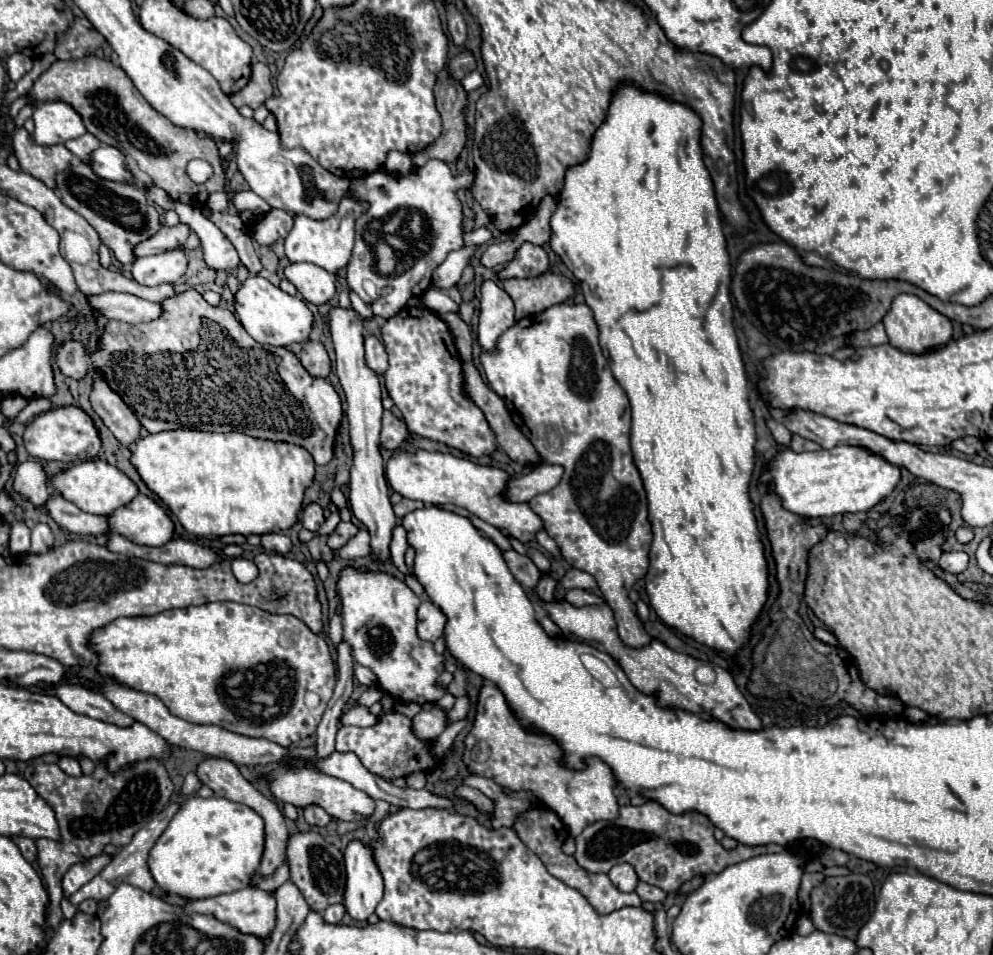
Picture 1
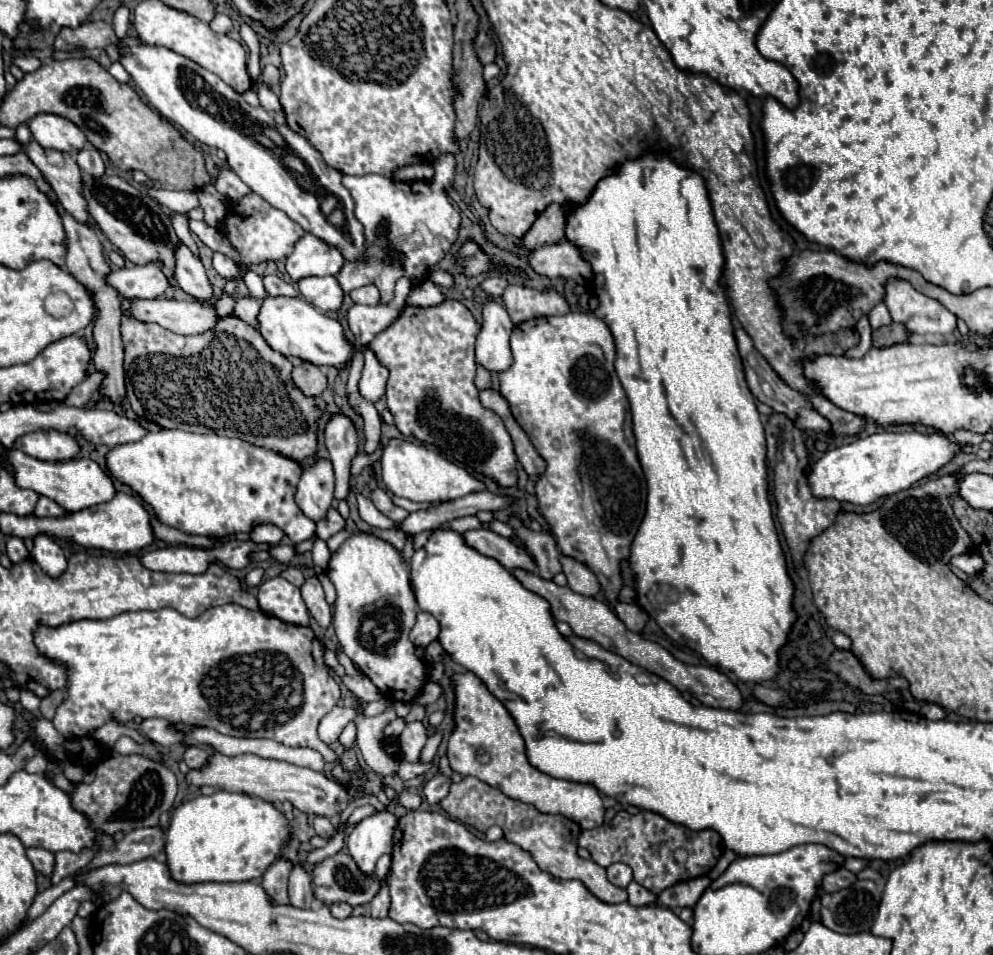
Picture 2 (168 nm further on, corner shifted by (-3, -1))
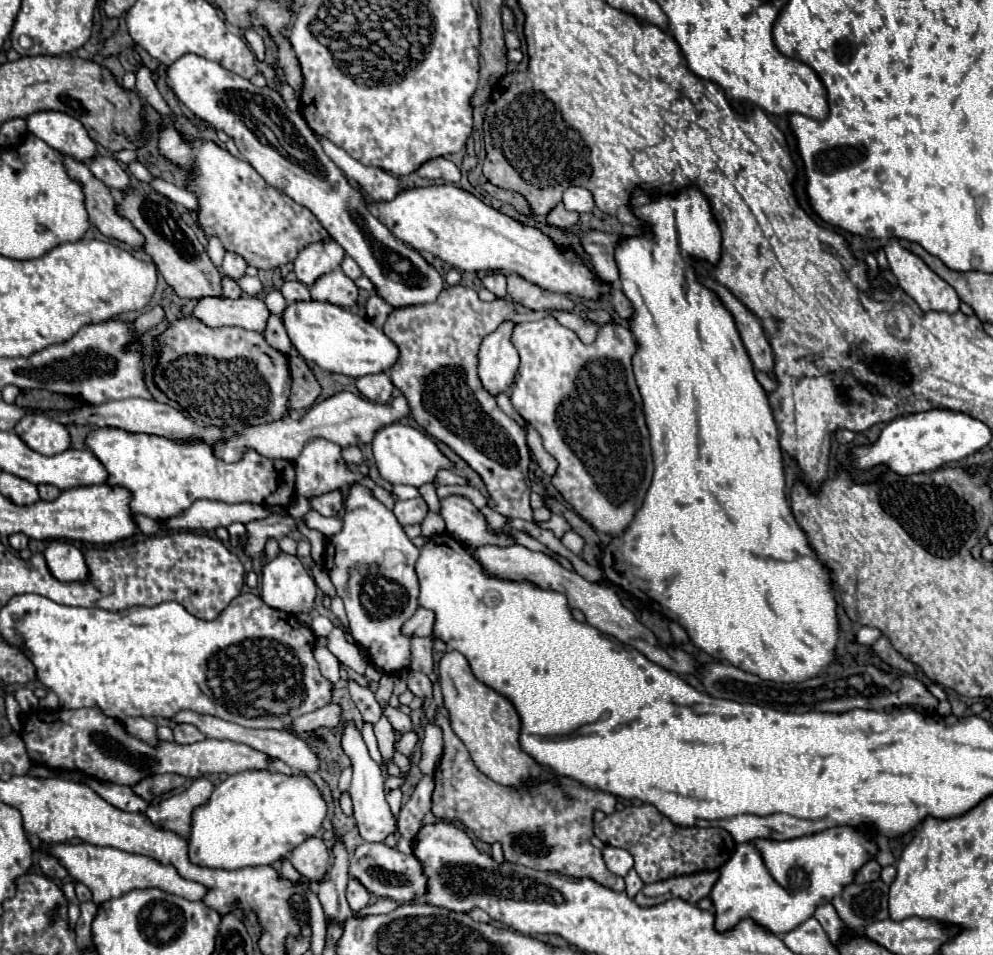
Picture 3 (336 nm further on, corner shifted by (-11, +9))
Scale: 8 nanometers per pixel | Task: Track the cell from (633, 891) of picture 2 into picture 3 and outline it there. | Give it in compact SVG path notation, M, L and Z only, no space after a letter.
M631 869L631 871L625 875L625 893L627 893L629 897L635 897L637 891L641 891L641 889L643 889L643 881L641 881L639 875Z

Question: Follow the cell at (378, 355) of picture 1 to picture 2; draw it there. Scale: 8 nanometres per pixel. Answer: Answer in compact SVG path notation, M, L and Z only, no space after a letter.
M367 347L367 351L365 351L365 369L363 369L363 377L359 381L361 397L375 403L385 393L387 379L389 379L389 369Z

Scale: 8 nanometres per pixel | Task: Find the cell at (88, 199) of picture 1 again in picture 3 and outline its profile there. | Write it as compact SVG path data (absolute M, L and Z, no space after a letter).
M127 191L123 195L123 203L117 205L117 211L127 217L143 235L145 235L145 251L153 257L163 279L175 289L179 297L199 301L203 297L221 297L221 273L211 263L205 245L197 239L193 229L181 219L181 213L173 201L159 193L137 195L135 191Z

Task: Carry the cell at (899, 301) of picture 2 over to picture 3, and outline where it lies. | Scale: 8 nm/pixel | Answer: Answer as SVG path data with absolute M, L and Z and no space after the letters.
M891 237L889 243L885 243L885 255L889 261L889 269L893 271L893 275L899 281L899 287L923 309L923 311L947 311L947 313L955 313L959 311L959 297L955 293L955 289L943 281L939 275L935 275L925 263L923 259L919 259L917 255L913 255L911 251L907 251L897 237Z

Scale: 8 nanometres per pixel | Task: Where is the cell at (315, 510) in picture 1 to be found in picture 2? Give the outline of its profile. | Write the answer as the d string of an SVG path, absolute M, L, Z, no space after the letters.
M317 459L311 467L303 465L301 481L297 485L297 505L311 521L321 521L333 503L333 467L325 459Z

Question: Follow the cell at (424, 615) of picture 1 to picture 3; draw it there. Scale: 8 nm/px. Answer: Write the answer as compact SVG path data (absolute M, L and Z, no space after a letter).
M419 607L415 611L415 615L401 627L401 633L405 637L431 637L433 623L435 623L435 615L429 609Z

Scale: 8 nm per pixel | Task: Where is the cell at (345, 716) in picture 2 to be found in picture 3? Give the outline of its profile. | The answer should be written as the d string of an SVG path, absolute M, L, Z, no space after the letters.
M325 705L313 713L301 715L299 719L293 719L287 727L295 733L303 733L303 731L311 731L317 727L339 727L341 725L341 709L339 705Z

